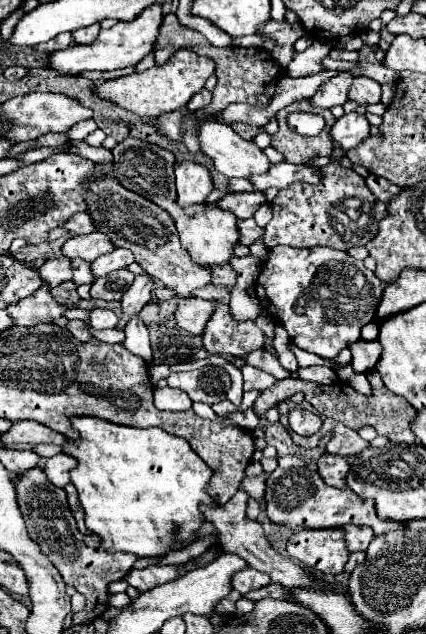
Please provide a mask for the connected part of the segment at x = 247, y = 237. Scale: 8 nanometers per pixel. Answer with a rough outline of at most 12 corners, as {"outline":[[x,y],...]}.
{"outline":[[239,220],[239,244],[251,246],[263,230],[251,220]]}

